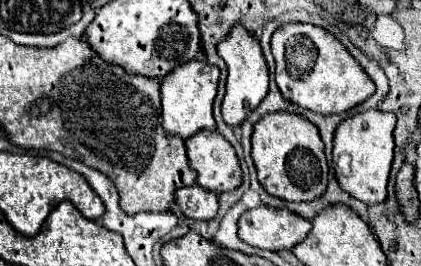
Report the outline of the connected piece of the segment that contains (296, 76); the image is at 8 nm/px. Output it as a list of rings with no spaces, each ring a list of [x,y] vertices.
[[[309,23],[283,25],[271,39],[277,61],[275,81],[283,99],[319,115],[337,115],[355,109],[375,93],[375,83],[349,55],[349,51],[325,29]]]

